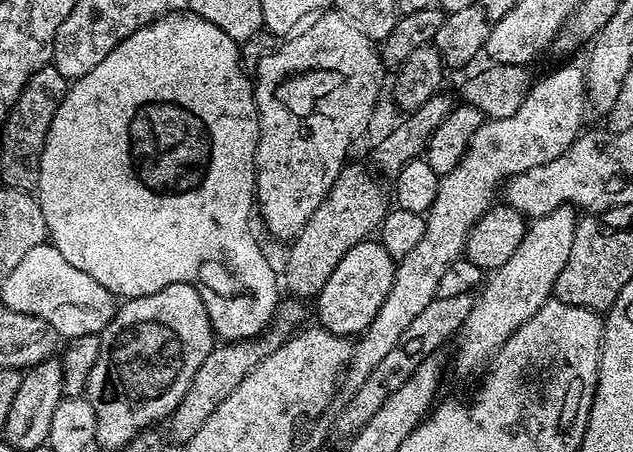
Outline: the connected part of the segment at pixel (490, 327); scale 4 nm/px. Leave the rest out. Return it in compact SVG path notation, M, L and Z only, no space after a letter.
M563 204L549 216L535 217L530 226L525 227L522 242L518 242L518 250L514 250L510 262L485 279L470 310L470 318L466 318L455 341L456 357L450 364L456 367L458 375L475 377L496 355L506 338L510 338L522 322L534 318L544 303L553 299L558 274L562 274L562 266L570 259L570 246L574 246L577 219L577 209L571 204Z

